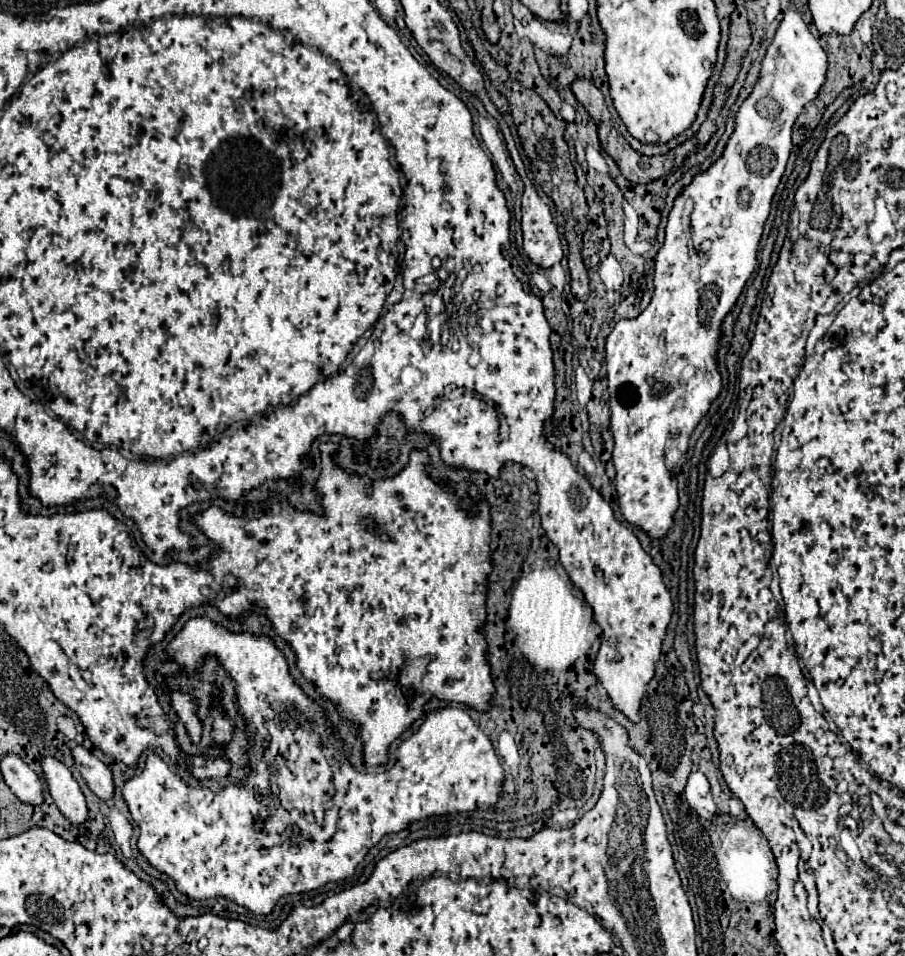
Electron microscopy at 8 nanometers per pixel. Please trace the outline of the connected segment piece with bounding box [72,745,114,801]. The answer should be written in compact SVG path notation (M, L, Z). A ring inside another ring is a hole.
M82 745L72 747L72 757L74 757L74 763L76 763L80 775L84 777L84 781L92 789L92 793L104 801L110 799L114 793L112 771Z

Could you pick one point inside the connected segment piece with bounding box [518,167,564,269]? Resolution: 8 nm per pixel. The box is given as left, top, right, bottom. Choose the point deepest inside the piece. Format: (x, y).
(541, 242)

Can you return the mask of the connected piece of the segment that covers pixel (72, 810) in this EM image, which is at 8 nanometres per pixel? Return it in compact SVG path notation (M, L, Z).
M50 755L40 759L40 767L56 807L70 823L74 825L82 823L88 815L88 809L86 809L86 799L72 773L58 759L52 759Z

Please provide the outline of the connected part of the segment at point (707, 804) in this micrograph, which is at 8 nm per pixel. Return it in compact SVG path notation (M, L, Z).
M692 773L686 789L684 789L686 801L690 803L690 807L704 819L712 819L716 815L716 803L710 793L710 782L702 773Z

